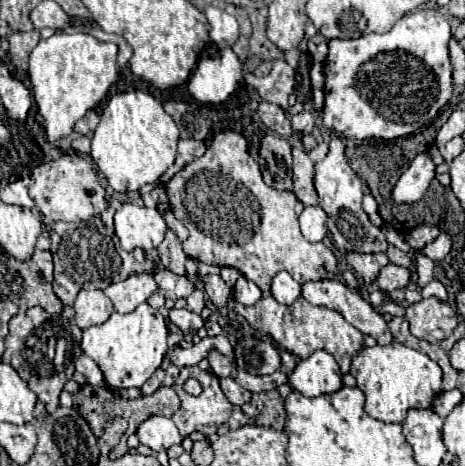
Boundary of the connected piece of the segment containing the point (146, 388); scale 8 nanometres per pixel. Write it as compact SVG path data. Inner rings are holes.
M157 369L157 373L153 373L153 377L149 377L149 381L145 381L145 385L141 385L141 395L151 395L161 387L161 381L165 377L163 369Z

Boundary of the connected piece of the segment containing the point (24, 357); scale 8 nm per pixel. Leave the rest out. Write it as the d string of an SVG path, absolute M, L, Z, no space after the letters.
M33 307L9 321L9 335L5 337L3 359L9 363L21 379L27 381L29 389L45 405L47 413L53 413L59 407L59 393L63 385L73 377L73 361L83 353L81 347L81 329L61 315L49 315L41 307Z

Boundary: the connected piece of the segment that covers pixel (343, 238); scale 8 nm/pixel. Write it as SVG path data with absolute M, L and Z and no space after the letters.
M335 135L329 143L329 153L315 165L315 189L319 193L319 205L329 213L327 227L333 235L333 243L339 251L359 251L359 253L386 252L388 242L381 229L373 229L367 213L361 209L363 181L349 167L345 157L345 145Z

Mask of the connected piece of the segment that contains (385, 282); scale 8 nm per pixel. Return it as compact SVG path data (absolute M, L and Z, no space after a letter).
M389 263L389 265L385 265L385 267L381 269L381 273L377 275L375 283L379 285L379 289L381 289L381 291L391 293L391 291L395 291L395 289L407 287L409 277L411 277L409 269L405 269L405 267L397 267L397 265Z

